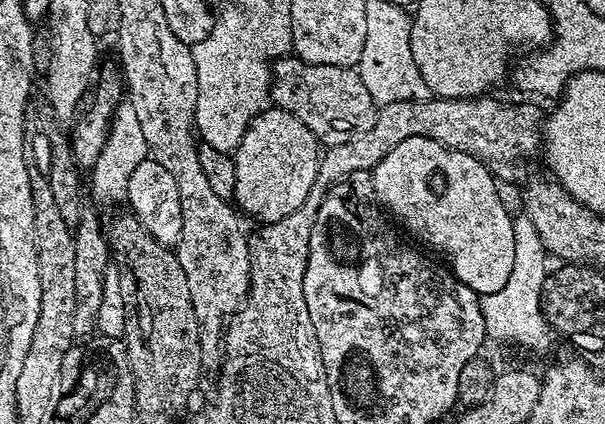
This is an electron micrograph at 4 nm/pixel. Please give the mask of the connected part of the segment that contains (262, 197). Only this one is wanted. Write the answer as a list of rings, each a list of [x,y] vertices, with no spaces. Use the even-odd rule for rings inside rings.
[[[272,105],[267,111],[256,115],[246,129],[242,141],[234,152],[237,169],[237,183],[234,188],[234,203],[245,216],[257,219],[257,224],[277,223],[282,217],[290,217],[306,201],[316,180],[318,140],[294,113],[286,113],[281,107]]]

